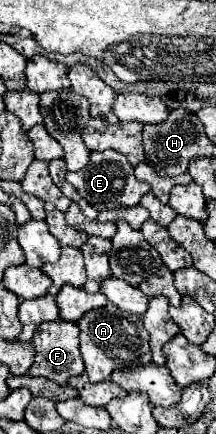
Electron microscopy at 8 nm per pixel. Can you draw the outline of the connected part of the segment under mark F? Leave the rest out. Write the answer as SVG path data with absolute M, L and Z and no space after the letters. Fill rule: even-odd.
M49 321L49 323L41 323L35 337L33 337L33 345L35 345L35 363L29 369L31 377L47 377L51 381L55 381L57 385L65 385L69 377L73 375L81 375L85 371L81 353L79 353L79 327L77 323L71 321Z

